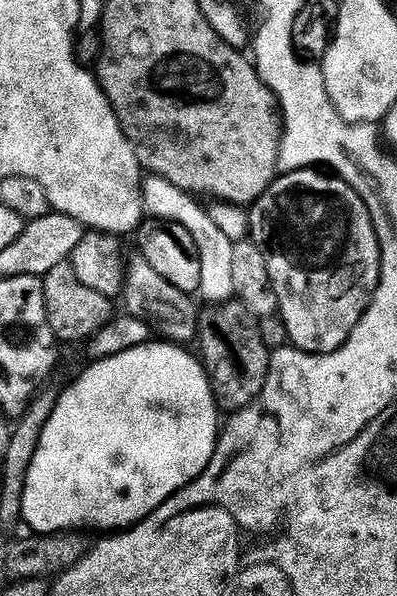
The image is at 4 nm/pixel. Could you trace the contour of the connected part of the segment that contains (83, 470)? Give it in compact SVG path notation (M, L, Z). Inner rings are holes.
M168 341L140 343L131 349L123 349L123 353L86 362L86 367L66 385L65 389L63 387L60 390L53 412L47 417L46 424L39 433L38 447L31 457L30 467L26 473L21 519L24 526L29 526L30 532L48 533L85 527L124 529L138 523L143 516L155 510L168 495L174 495L180 487L187 485L190 479L194 479L204 469L207 461L211 461L211 453L215 449L219 434L219 408L213 400L213 391L209 387L209 379L205 376L205 368L201 366L200 358L196 354L188 355L185 351L188 350L184 346Z

